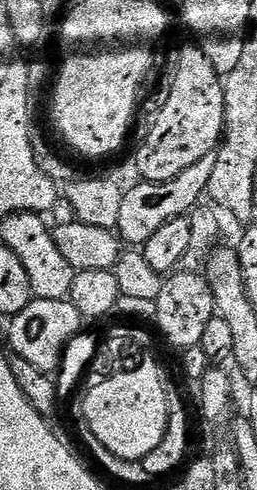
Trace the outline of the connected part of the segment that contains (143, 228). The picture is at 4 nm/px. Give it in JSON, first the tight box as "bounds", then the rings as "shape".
{"bounds":[117,154,215,245],"shape":[[[209,154],[201,157],[197,165],[189,165],[189,169],[173,177],[173,181],[157,181],[156,183],[139,181],[136,182],[136,187],[127,187],[121,201],[121,215],[117,228],[119,239],[127,245],[144,245],[153,237],[153,233],[167,222],[184,218],[207,195],[209,177],[213,177],[214,164],[215,156]]]}

